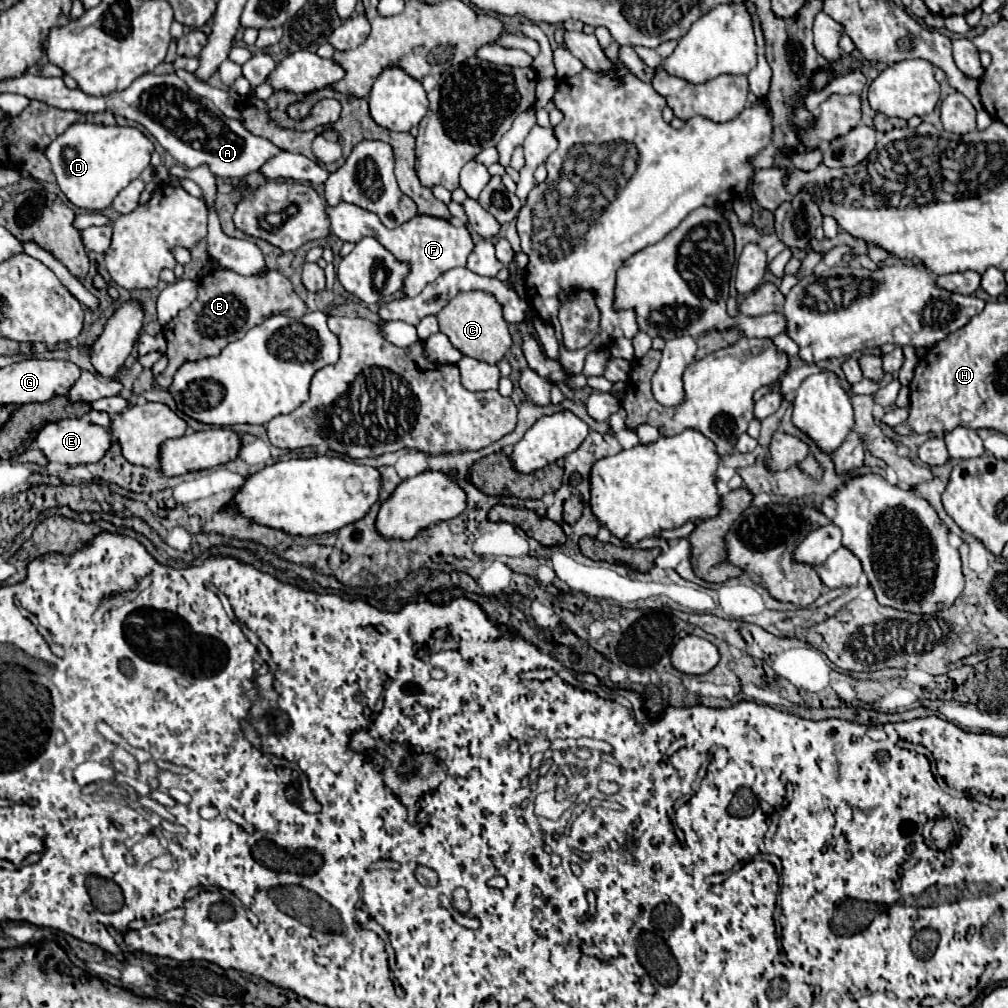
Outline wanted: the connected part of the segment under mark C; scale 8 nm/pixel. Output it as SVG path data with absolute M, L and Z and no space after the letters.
M483 291L459 293L439 315L439 331L449 337L451 345L459 349L463 355L473 357L477 361L485 361L489 365L497 365L511 347L511 335L507 329L507 321L503 319L501 305L495 297Z

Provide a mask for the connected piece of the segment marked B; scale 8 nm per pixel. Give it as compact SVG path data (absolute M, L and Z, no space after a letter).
M213 269L207 273L199 283L197 299L175 319L171 319L163 327L163 335L171 341L167 343L167 369L155 377L155 381L167 389L173 381L175 371L185 361L203 359L209 355L219 355L225 345L235 339L241 339L251 327L259 325L263 319L283 313L287 317L303 317L303 301L293 291L287 277L279 271L267 271L265 275L251 275L243 277L239 273L231 273L227 269Z

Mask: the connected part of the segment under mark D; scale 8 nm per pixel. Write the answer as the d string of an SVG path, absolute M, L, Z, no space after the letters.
M75 123L55 141L51 141L43 153L51 161L51 169L57 177L59 189L75 207L81 207L87 211L105 211L113 203L113 199L119 195L119 191L125 189L133 179L137 179L141 171L149 165L153 143L135 127L119 127L119 125L105 127L105 125L93 125L93 123Z

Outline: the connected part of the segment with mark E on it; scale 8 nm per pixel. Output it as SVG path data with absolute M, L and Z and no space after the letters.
M61 419L55 423L47 423L35 437L35 447L39 451L43 451L43 455L47 457L49 463L55 465L79 465L79 463L95 463L99 461L105 451L111 447L111 435L109 429L99 427L99 425L91 425L83 419Z

